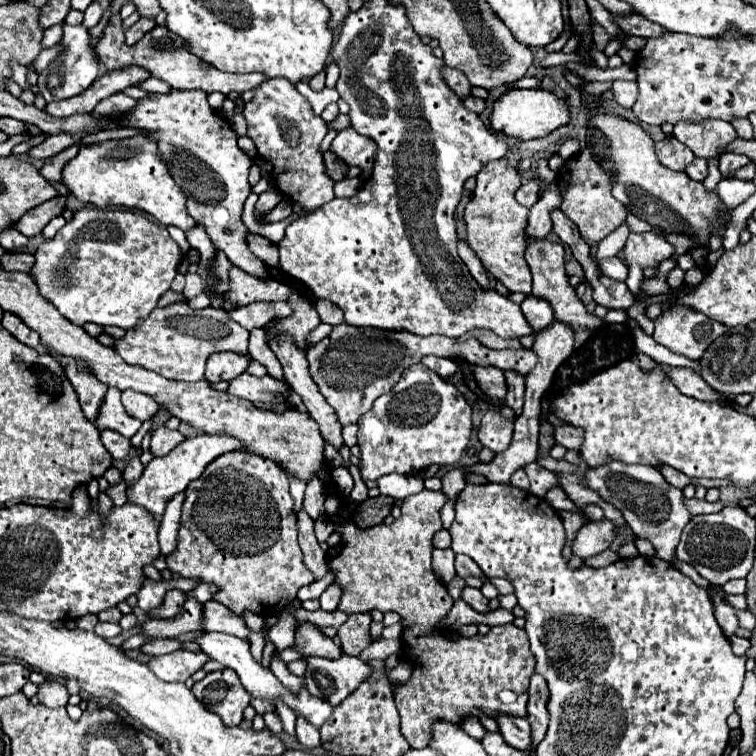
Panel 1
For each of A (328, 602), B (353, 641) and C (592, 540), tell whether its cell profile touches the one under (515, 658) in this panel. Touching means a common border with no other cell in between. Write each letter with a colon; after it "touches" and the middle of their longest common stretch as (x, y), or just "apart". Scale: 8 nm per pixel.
A: touches (340, 593)
B: touches (359, 612)
C: apart

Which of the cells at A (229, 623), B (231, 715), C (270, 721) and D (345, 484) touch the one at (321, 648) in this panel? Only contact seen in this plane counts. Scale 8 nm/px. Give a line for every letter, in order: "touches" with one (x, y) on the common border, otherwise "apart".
A: apart
B: apart
C: apart
D: apart

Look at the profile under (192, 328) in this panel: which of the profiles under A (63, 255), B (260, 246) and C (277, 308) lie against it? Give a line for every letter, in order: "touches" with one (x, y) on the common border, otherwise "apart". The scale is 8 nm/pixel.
A: touches (140, 319)
B: apart
C: touches (237, 322)

